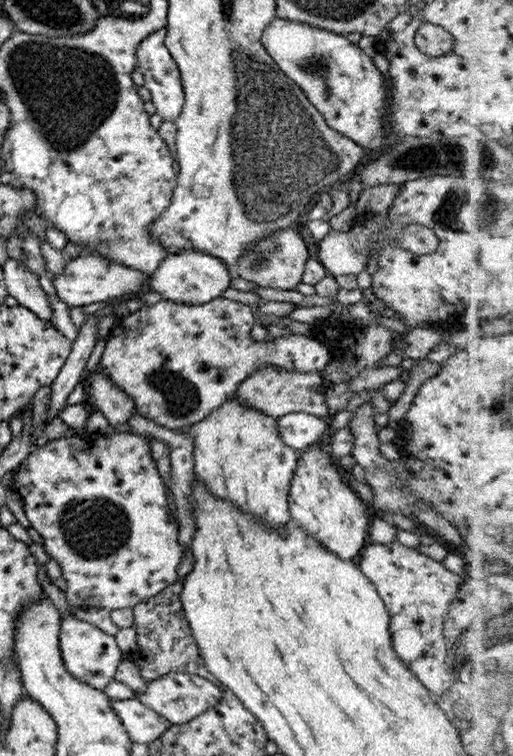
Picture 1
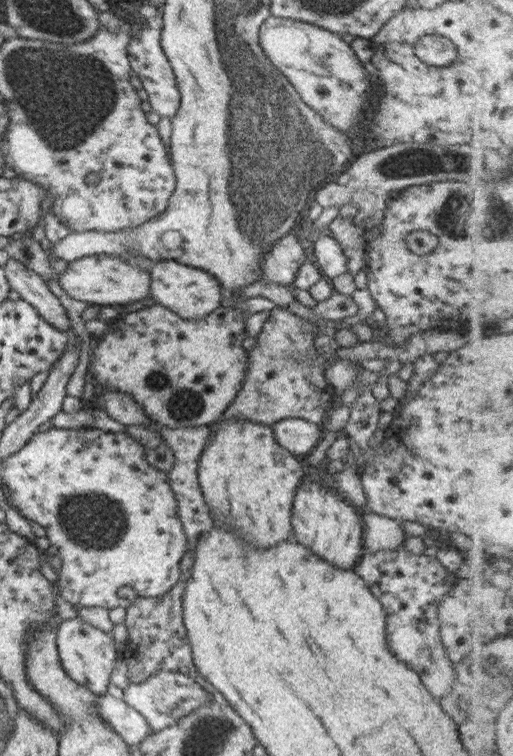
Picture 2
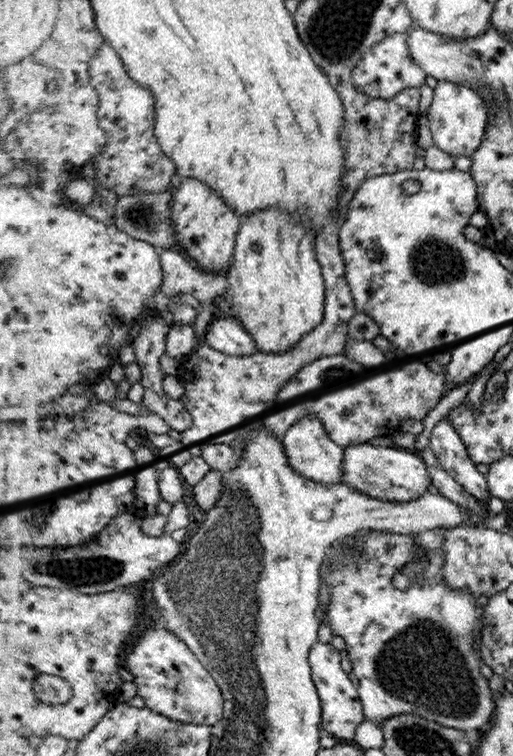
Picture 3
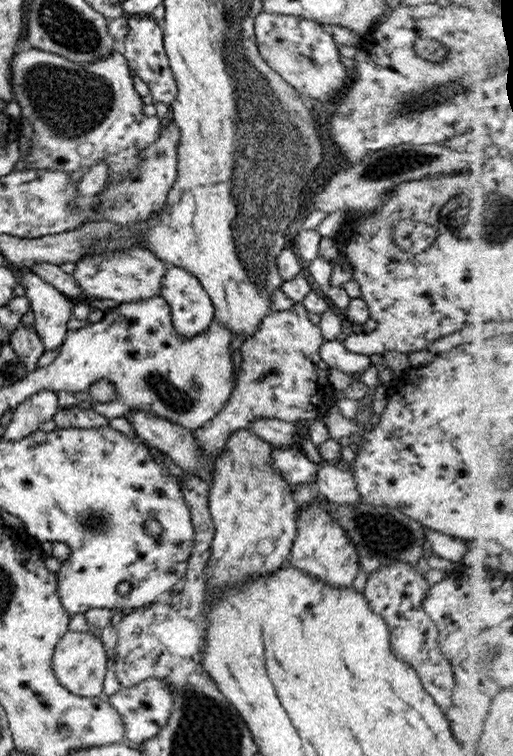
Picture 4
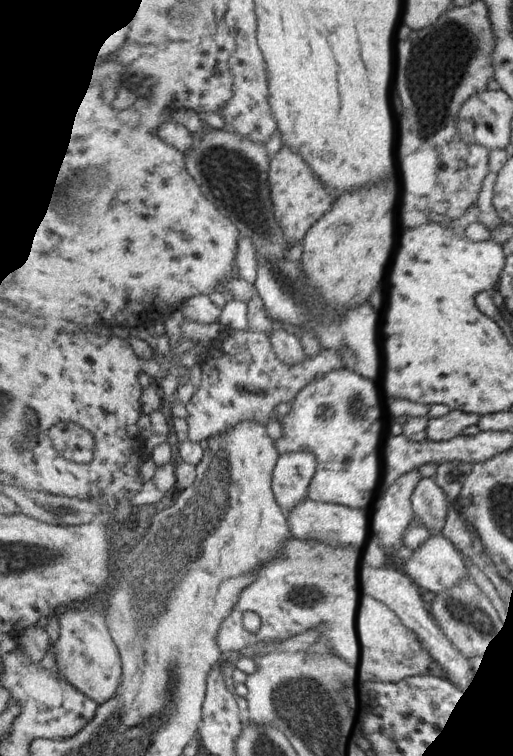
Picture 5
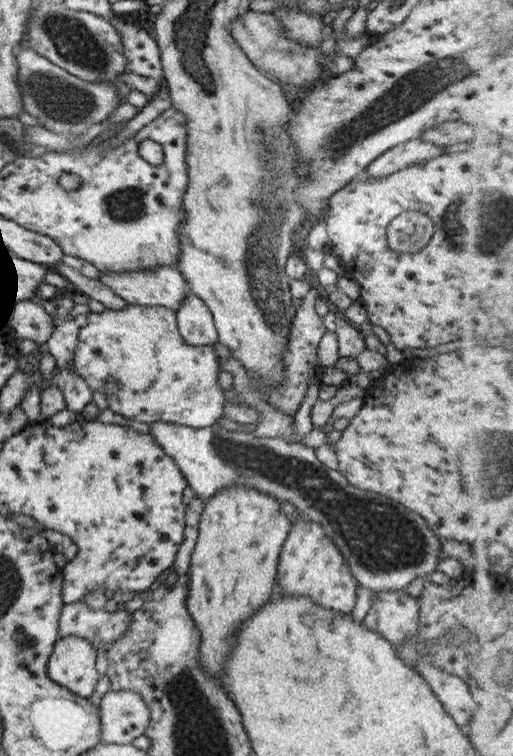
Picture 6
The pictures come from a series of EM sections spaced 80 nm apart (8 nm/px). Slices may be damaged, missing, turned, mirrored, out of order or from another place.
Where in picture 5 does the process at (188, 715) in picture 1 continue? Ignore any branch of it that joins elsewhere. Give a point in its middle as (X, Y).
(484, 119)

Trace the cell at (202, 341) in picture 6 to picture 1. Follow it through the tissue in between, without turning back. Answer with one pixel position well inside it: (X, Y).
(193, 278)

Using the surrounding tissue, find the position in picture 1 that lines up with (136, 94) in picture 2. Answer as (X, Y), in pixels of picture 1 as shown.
(139, 92)

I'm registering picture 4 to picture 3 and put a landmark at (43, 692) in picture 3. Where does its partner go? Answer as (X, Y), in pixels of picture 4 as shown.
(443, 47)

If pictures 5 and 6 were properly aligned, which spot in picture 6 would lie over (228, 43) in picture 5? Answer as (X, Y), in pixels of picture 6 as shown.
(453, 659)

